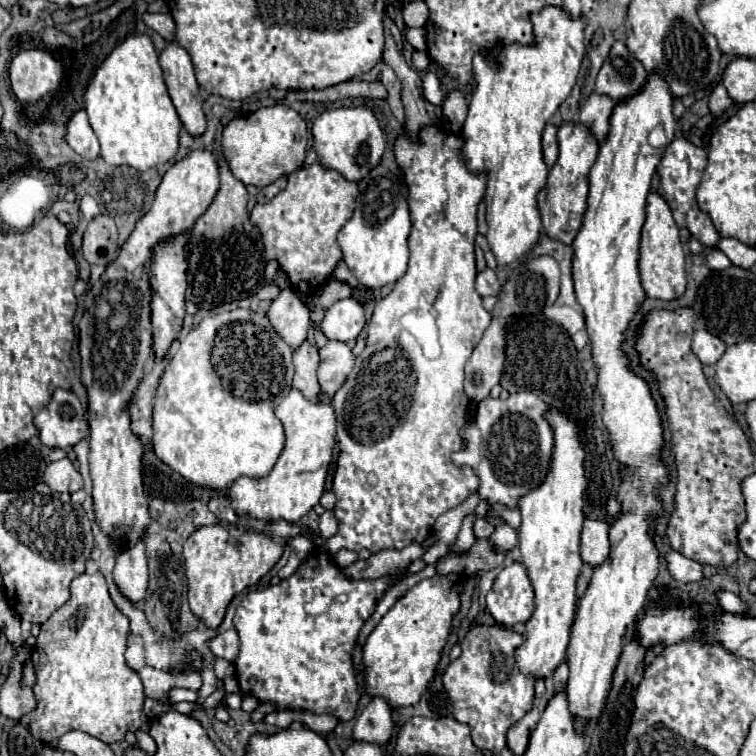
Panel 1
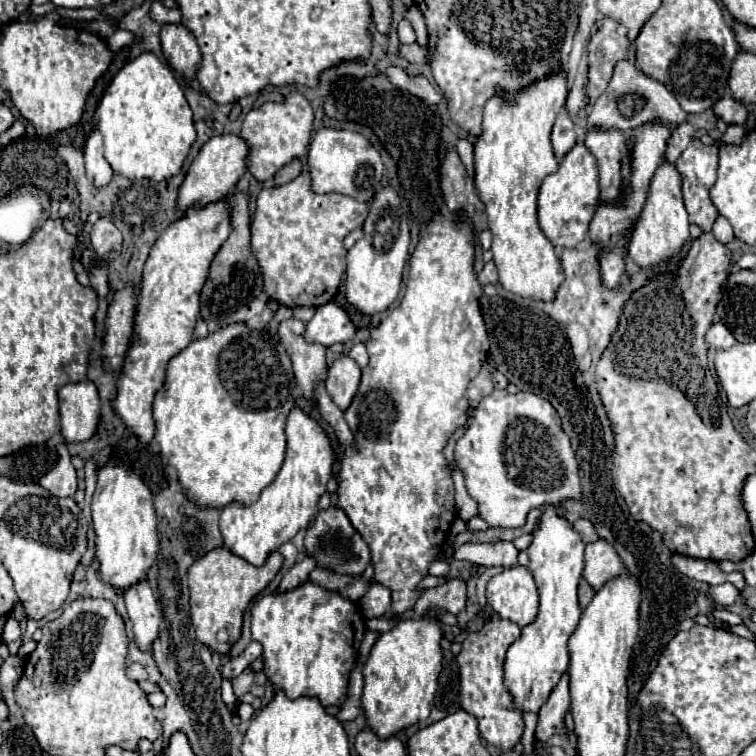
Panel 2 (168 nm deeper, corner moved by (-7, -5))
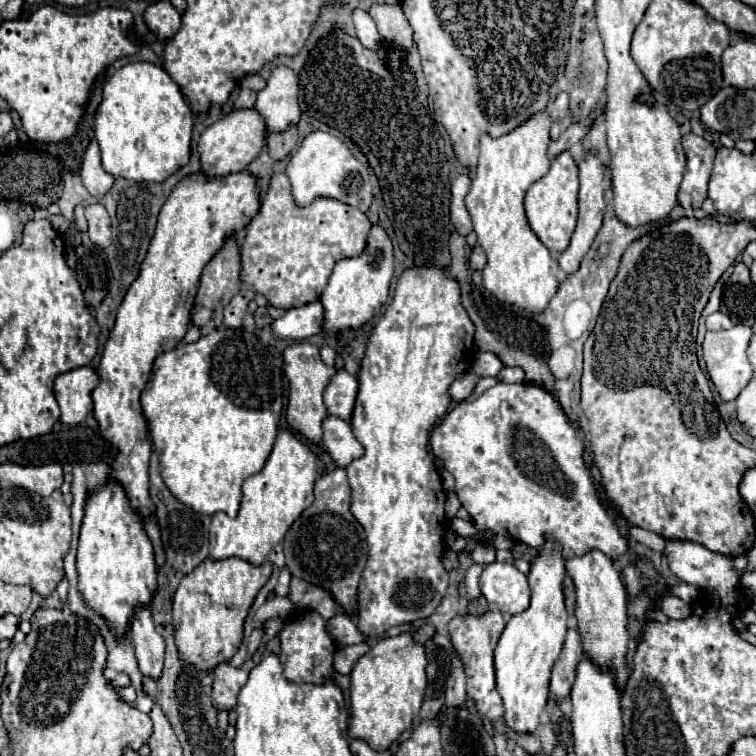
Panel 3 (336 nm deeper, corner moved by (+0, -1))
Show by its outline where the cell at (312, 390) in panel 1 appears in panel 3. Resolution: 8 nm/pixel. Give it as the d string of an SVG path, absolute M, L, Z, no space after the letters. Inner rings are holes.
M329 416L323 422L323 446L329 450L337 466L349 466L355 458L363 456L363 446L359 446L351 424L335 416Z

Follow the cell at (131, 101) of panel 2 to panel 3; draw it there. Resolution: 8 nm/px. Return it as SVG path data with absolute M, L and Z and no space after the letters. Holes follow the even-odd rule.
M131 62L117 70L103 86L103 100L95 116L95 138L101 146L103 168L115 178L127 178L137 182L163 182L173 172L183 168L191 156L191 130L193 116L171 76L151 62Z

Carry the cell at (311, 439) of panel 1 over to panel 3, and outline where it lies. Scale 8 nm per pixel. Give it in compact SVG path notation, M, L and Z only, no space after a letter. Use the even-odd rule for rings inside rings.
M281 430L269 460L263 470L249 476L243 482L243 500L237 518L229 518L225 512L213 514L209 530L209 558L241 558L253 566L265 562L273 546L277 546L299 514L313 502L313 486L319 476L317 458L293 432Z

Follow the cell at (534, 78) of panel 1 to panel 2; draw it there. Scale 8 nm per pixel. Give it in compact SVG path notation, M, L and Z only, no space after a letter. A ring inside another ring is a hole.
M558 64L556 72L536 78L526 88L518 90L518 94L506 94L502 88L496 88L496 94L484 106L482 134L474 144L474 184L486 204L492 232L490 250L500 284L524 298L552 300L556 288L564 280L554 246L538 226L536 202L542 180L558 170L550 132L566 98L568 76L562 64Z

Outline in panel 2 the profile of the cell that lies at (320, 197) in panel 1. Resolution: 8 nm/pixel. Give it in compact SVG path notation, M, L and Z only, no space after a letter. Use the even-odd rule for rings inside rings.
M308 170L280 188L264 188L256 200L256 212L252 218L252 252L264 270L264 292L272 300L290 308L322 306L332 302L338 294L342 272L346 268L346 250L342 248L342 240L348 232L362 226L366 214L368 204L346 194L314 194Z

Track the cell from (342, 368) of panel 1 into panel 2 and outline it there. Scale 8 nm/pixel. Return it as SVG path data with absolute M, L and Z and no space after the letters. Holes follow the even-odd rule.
M340 356L326 372L326 390L340 410L346 410L360 384L360 366L350 356Z

